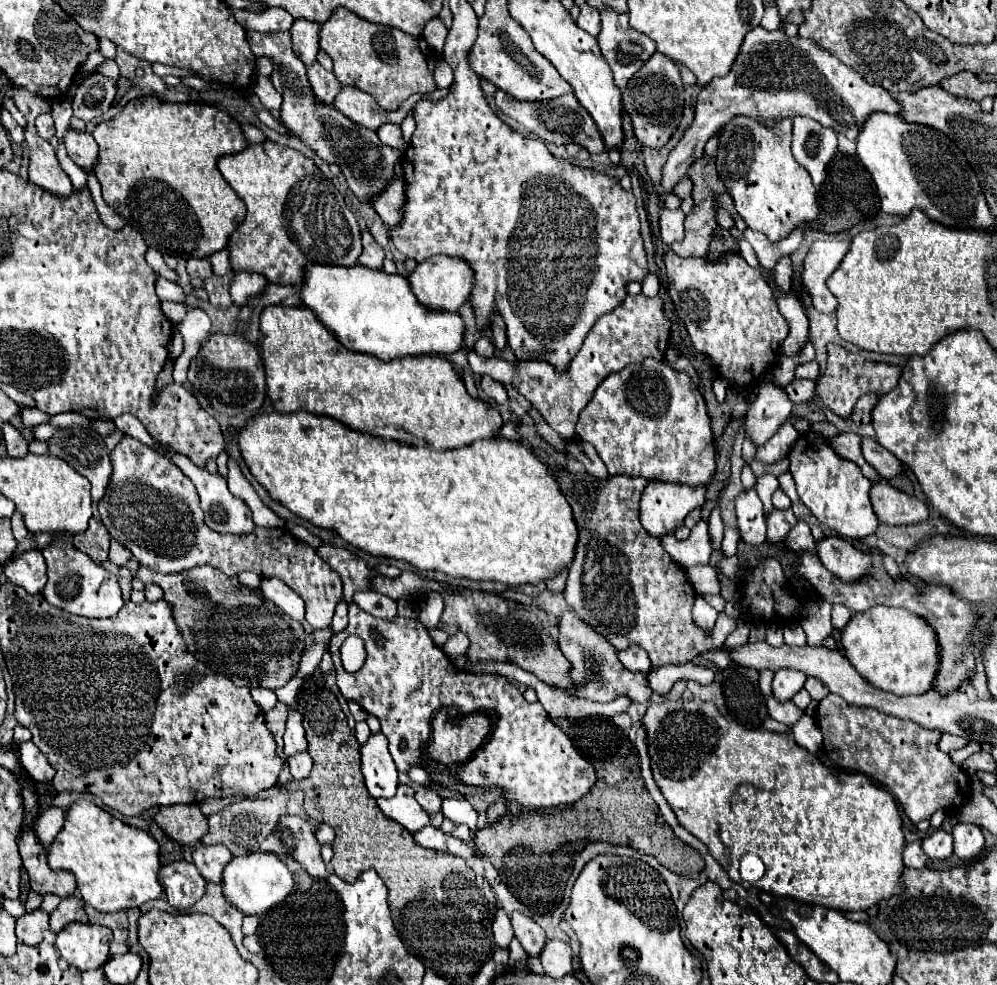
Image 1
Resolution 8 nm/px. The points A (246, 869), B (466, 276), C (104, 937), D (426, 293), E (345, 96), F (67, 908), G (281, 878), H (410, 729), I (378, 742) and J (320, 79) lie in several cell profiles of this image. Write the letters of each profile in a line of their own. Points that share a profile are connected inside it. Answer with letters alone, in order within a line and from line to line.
A G
B D
C
E
F
H
I
J

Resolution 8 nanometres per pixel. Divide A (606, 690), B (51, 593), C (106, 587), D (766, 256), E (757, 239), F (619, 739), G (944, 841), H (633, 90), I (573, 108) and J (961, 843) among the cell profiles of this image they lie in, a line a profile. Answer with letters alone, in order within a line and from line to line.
A
B C
D E
F
G
H
I
J

